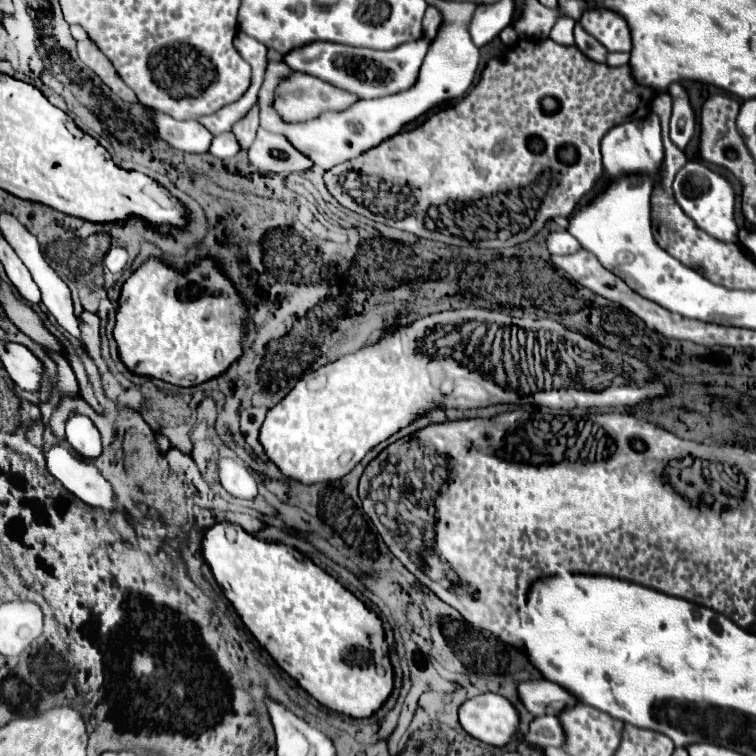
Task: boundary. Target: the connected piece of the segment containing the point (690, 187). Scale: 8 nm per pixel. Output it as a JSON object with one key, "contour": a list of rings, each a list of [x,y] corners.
{"contour":[[[692,159],[676,173],[672,189],[676,203],[688,217],[694,219],[696,225],[700,225],[700,229],[704,229],[708,235],[724,243],[736,243],[736,223],[734,223],[736,193],[732,183],[724,175],[710,171],[702,161]]]}

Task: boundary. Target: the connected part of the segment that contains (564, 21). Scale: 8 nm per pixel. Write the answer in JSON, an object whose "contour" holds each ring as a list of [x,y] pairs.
{"contour":[[[560,15],[550,31],[550,37],[560,43],[560,45],[572,45],[574,43],[574,35],[572,35],[572,29],[574,29],[574,19],[568,19],[566,15]]]}

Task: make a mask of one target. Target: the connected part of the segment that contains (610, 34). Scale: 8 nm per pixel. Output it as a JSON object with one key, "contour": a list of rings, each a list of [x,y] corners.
{"contour":[[[596,7],[586,9],[580,17],[580,25],[586,33],[590,33],[594,39],[598,39],[608,51],[630,51],[630,29],[622,15],[618,15],[612,9]]]}

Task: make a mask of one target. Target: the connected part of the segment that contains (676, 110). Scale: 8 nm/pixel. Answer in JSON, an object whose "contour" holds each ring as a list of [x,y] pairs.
{"contour":[[[672,83],[668,87],[672,97],[672,117],[670,117],[670,139],[676,147],[684,149],[694,135],[694,109],[690,105],[688,93],[680,83]]]}

